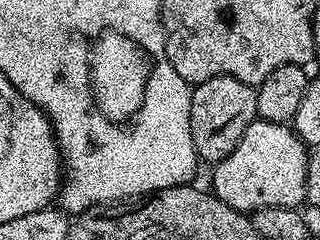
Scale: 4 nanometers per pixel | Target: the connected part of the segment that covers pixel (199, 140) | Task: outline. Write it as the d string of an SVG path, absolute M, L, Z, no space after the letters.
M226 74L196 83L191 96L191 140L202 163L216 164L235 152L235 144L243 140L243 132L257 118L257 91Z

